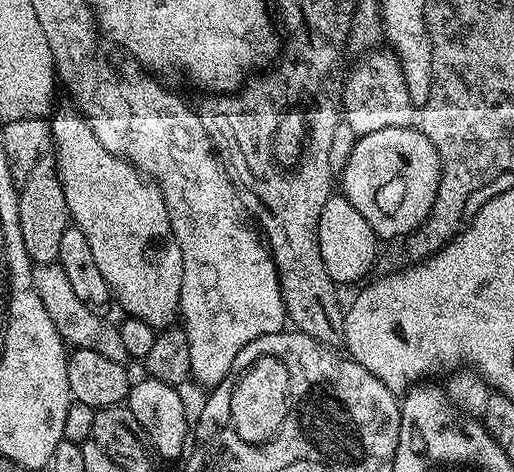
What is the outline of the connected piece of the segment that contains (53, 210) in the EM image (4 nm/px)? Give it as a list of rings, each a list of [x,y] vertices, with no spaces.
[[[46,156],[38,160],[34,172],[18,190],[18,220],[22,228],[22,244],[26,244],[28,257],[36,266],[51,266],[60,257],[62,232],[70,225],[64,186],[60,182],[60,171],[55,157]]]

